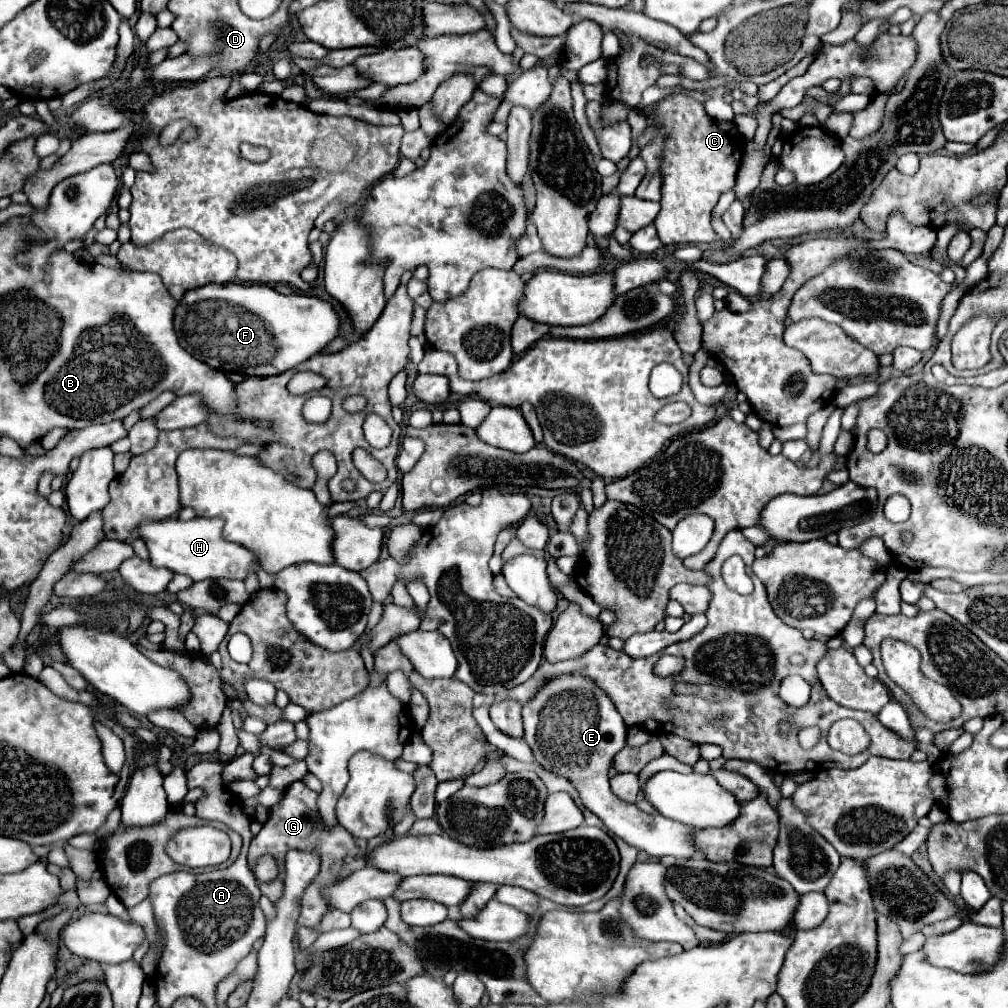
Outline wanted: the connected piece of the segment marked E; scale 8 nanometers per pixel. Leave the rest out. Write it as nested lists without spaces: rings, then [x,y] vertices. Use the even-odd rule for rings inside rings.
[[[579,673],[551,679],[531,703],[523,705],[525,741],[531,747],[535,761],[573,783],[581,803],[595,813],[605,827],[625,843],[645,851],[647,855],[661,857],[693,857],[697,851],[691,845],[691,827],[671,821],[661,815],[647,815],[635,805],[619,801],[609,789],[609,769],[613,757],[625,747],[627,727],[611,705],[611,699]]]

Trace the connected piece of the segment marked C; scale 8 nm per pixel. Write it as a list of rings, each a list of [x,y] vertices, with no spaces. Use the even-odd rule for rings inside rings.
[[[673,95],[659,101],[651,117],[663,125],[653,133],[639,139],[639,145],[647,145],[653,137],[665,137],[663,157],[663,197],[661,211],[655,219],[655,229],[663,245],[711,245],[719,243],[719,235],[711,229],[711,209],[723,191],[735,185],[735,175],[743,155],[743,137],[737,127],[727,121],[711,119],[703,103],[685,95]]]

